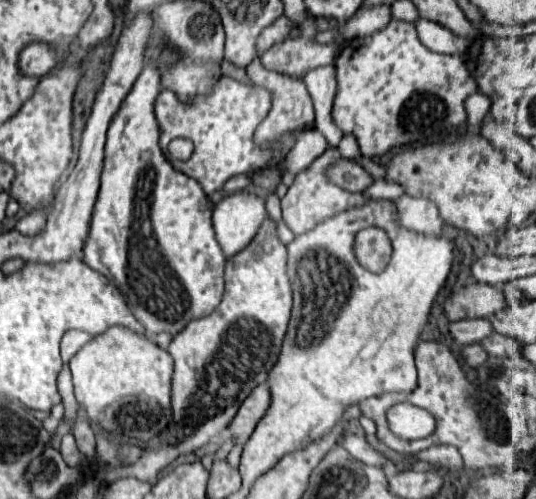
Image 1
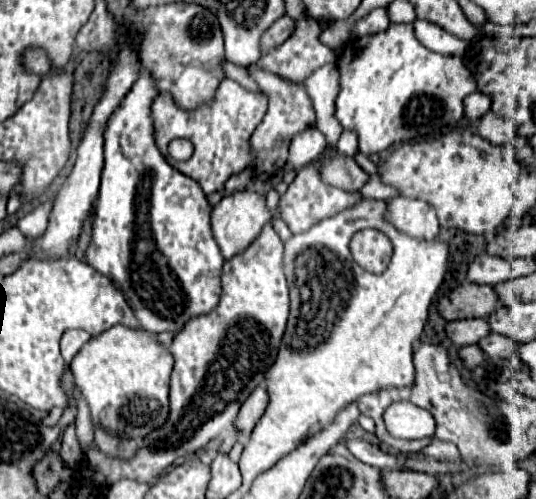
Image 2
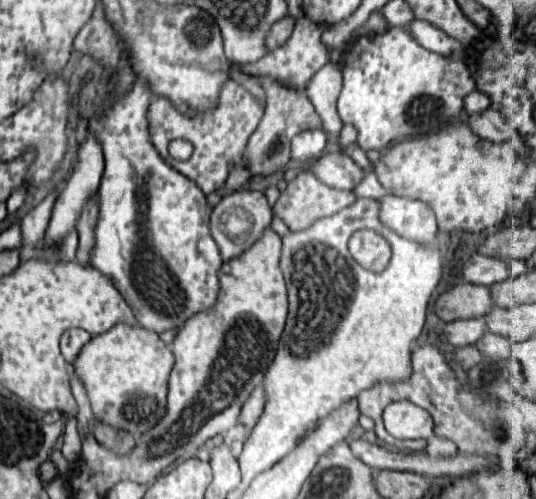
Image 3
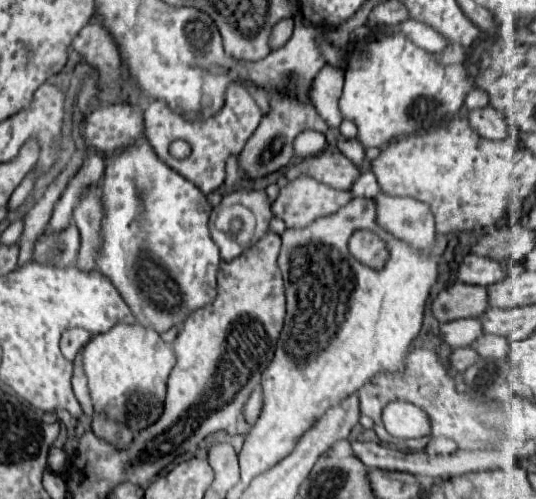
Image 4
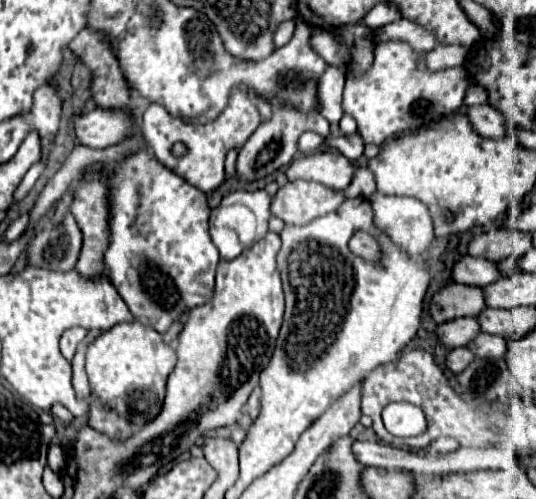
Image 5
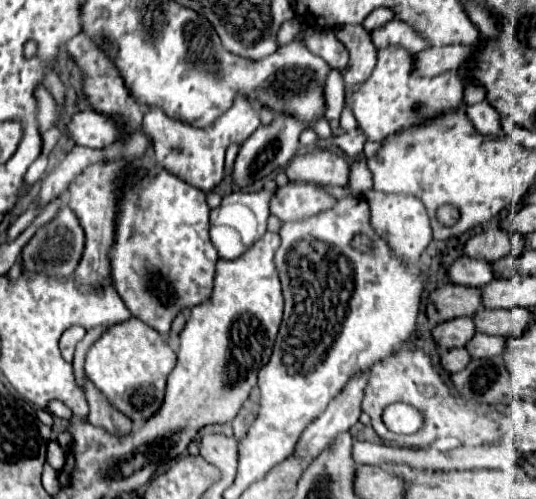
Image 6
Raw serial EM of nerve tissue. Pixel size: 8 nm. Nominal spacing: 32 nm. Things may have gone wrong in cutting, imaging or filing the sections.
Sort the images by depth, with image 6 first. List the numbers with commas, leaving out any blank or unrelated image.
6, 5, 4, 3, 2, 1

